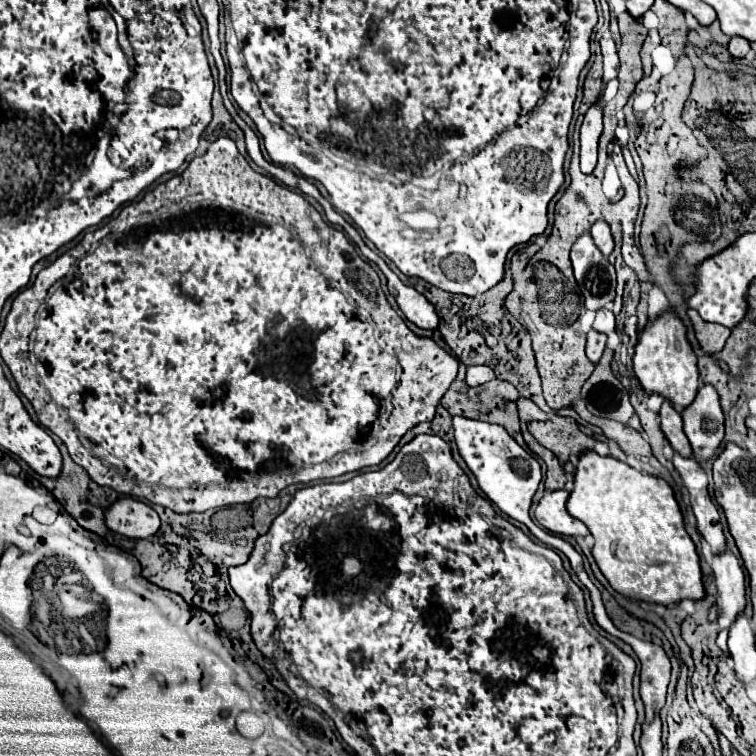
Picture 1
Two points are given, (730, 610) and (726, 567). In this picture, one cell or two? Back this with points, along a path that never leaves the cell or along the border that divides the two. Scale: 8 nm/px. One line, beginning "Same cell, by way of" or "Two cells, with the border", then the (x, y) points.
Same cell, by way of (726, 588)

